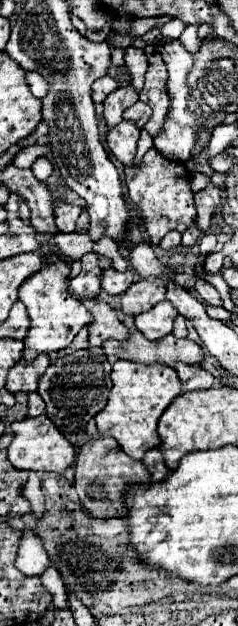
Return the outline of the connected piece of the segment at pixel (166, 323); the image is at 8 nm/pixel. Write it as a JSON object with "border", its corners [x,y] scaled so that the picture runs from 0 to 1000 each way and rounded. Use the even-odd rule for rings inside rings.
{"border":[[[685,479],[651,486],[626,498],[601,498],[567,508],[567,521],[584,530],[601,530],[626,543],[676,543],[685,537],[727,530],[727,511],[744,508],[744,495],[718,489],[710,479]]]}

